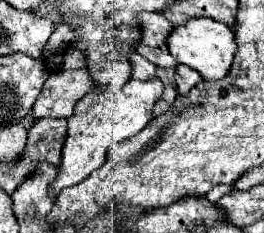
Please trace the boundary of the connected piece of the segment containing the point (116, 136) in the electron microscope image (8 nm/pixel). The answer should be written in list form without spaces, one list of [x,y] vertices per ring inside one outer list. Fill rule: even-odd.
[[[130,78],[118,92],[104,92],[104,94],[94,92],[92,106],[90,106],[90,94],[88,94],[88,106],[86,106],[86,96],[84,96],[76,104],[74,114],[68,118],[68,138],[64,142],[62,162],[58,166],[58,174],[54,182],[50,184],[52,196],[56,198],[64,188],[82,182],[90,172],[94,172],[96,168],[104,164],[110,148],[138,134],[152,120],[152,106],[162,96],[162,90],[164,86],[158,78],[148,80],[148,82]]]

